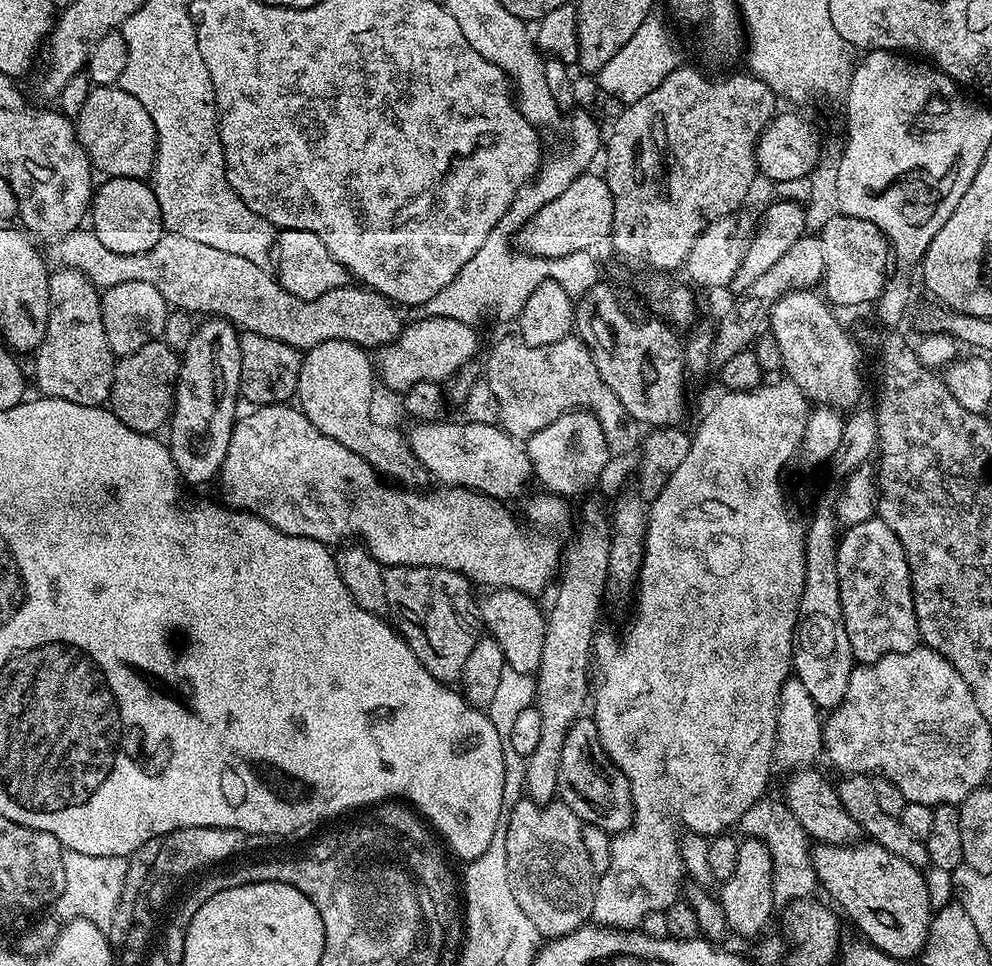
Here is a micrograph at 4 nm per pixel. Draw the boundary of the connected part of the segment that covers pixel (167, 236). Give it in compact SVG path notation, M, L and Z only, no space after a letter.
M77 230L70 232L63 236L61 240L51 241L47 245L48 254L47 259L53 265L62 268L73 268L82 274L86 274L86 278L90 278L90 282L98 289L109 288L110 286L122 286L122 282L146 282L150 286L154 286L158 290L158 294L162 294L164 301L173 309L189 314L197 314L196 312L208 312L209 317L219 318L221 320L229 320L231 324L235 324L237 329L245 332L253 332L254 334L266 334L266 338L278 338L282 342L286 342L292 348L297 350L309 350L322 342L330 342L331 339L349 340L350 343L357 344L358 347L365 350L376 350L381 346L388 344L391 340L396 339L400 334L402 327L402 319L398 313L397 305L393 304L382 294L373 292L363 286L349 286L347 288L339 288L338 290L330 290L326 294L322 294L322 298L314 298L313 300L303 300L302 298L294 298L294 294L287 292L278 281L271 271L267 272L267 267L264 264L255 264L250 262L250 258L238 258L238 254L226 254L226 250L214 250L214 246L205 246L202 242L193 242L191 238L182 238L178 234L170 231L165 231L158 238L158 242L154 242L154 246L150 246L150 250L146 250L142 254L114 254L114 250L106 250L106 246L102 246L102 242L98 242L98 238L91 230Z

